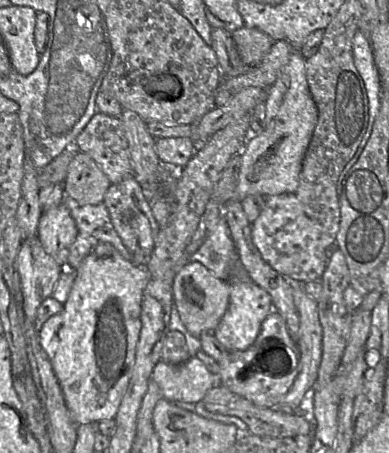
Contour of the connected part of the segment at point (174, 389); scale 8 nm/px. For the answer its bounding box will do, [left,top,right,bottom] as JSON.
[151,356,218,403]

